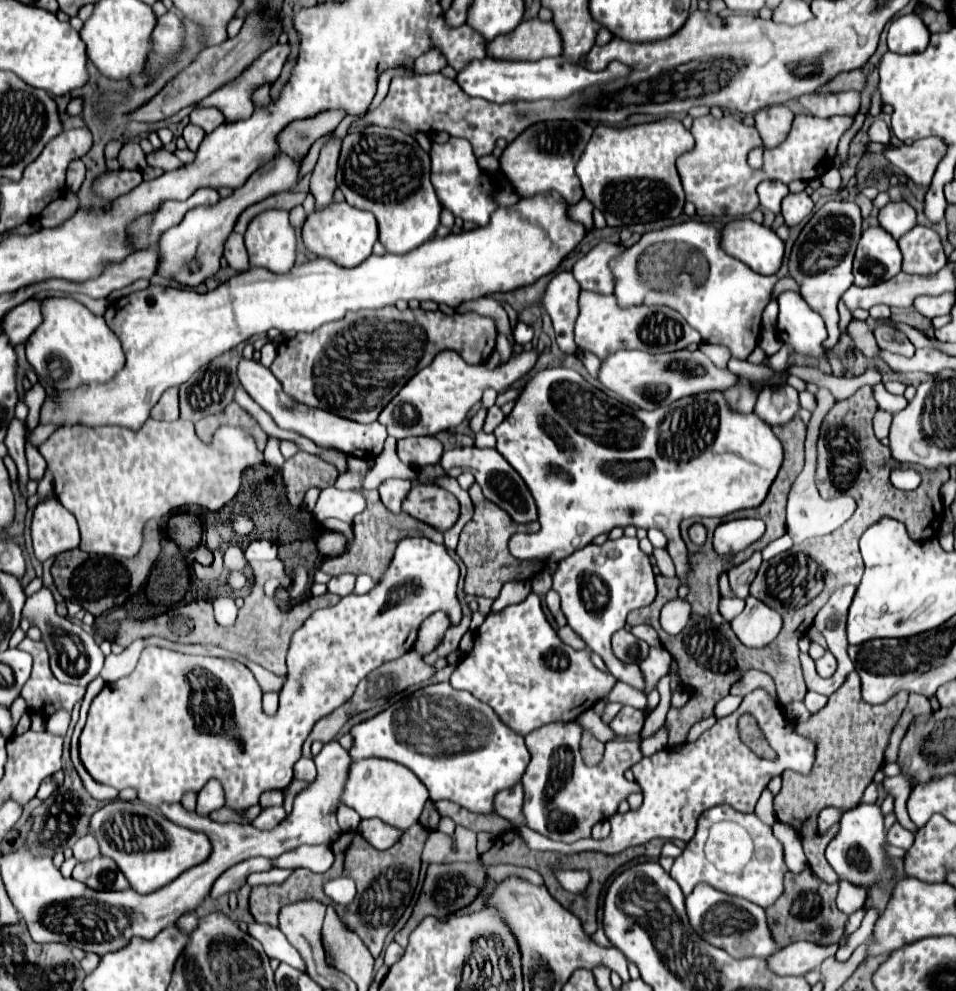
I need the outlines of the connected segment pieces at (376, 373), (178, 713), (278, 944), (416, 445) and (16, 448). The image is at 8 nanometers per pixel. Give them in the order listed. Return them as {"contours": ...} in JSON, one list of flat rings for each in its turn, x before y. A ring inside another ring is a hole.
{"contours":[[[394,305,376,311,354,311,346,313,340,321,322,325,312,333,298,333,292,339,284,339,278,345,278,355,270,365,270,371,282,383,286,395,308,407,320,407,324,411,342,415,352,421,376,421,378,413,390,403,390,399,412,379,420,369,432,363,432,359,444,351,454,349,466,363,484,363,496,347,496,325,490,317,482,317,474,311,444,315,442,311,424,309,396,309],[354,315,368,315,354,323]],[[408,537,408,539,402,539,402,541,398,543,398,547,396,547,394,559,392,559,392,563,390,563,386,575,382,577,382,581,380,581,372,591,368,591,366,595,348,595,348,597,342,597,342,601,340,601,338,605,334,605,334,607,314,611,314,613,308,617,308,621,294,633,292,645,290,645,290,651,288,651,288,675,286,675,286,679,284,679,284,687,280,689,280,707,278,707,278,711,276,711,274,717,268,717,268,715,262,713,262,707,260,707,260,703,262,703,262,691,260,691,260,685,256,683,256,679,254,679,252,673,240,673,240,683,242,683,242,685,248,685,248,683,250,683,250,685,254,687,254,699,252,699,252,703,248,703,248,695,246,695,246,703,240,703,240,705,236,707,236,689,234,689,236,683,234,683,234,679,236,679,236,671,238,671,238,669,242,671,242,667,234,667,234,669,230,669,230,671,228,671,228,669,224,671,224,665,242,665,242,663,238,663,238,661,234,661,234,659,214,659,214,657,202,657,202,655,184,655,184,653,176,653,176,651,162,649,162,647,146,647,146,649,142,651,140,659,138,659,136,669,134,669,130,675,126,675,126,677,122,677,122,679,118,679,118,681,114,681,114,683,106,683,104,689,102,689,102,691,96,695,96,699,92,701,90,711,88,711,86,727,84,727,82,735,80,735,80,759,82,759,84,767,86,767,86,771,88,771,96,781,106,783,106,785,112,785,112,787,116,787,116,789,134,787,134,789,138,789,138,799,144,801,144,803,148,803,148,805,152,805,152,807,158,807,162,801,180,801,182,795,184,795,186,791,196,791,196,793,198,793,210,779,218,779,220,785,222,785,222,789,224,789,226,807,230,807,232,811,238,811,238,813,240,813,240,811,246,811,250,805,258,803,260,793,264,793,264,791,268,791,268,789,286,789,286,787,290,785,294,763,302,757,302,745,304,745,306,737,310,735,314,723,316,723,320,717,324,717,326,713,334,711,336,707,340,707,346,699,350,699,352,693,354,693,354,689,356,689,356,685,360,683,360,679,364,679,370,671,374,671,374,669,378,669,382,663,392,661,392,659,398,659,398,657,402,657,406,651,410,651,412,645,414,645,414,641,416,641,418,627,422,625,422,621,424,621,426,617,430,617,430,615,436,613,436,611,444,611,444,613,450,617,452,625,458,625,458,623,460,623,460,619,462,619,462,609,460,609,458,597,456,597,456,581,458,581,458,565,456,565,456,561,448,555,448,551,446,551,444,545,438,545,438,543,434,543,434,541,426,539,426,537],[220,685,224,685,224,701,228,699,228,705,230,705,230,707,226,707,226,709,230,709,230,711,224,713,224,715,220,713],[198,713,200,713,200,715,206,715,206,739,198,739,198,735,202,733,202,729,194,727,194,725,196,725]],[[250,923,248,925,248,933,258,939,266,951,268,957,274,957,278,961,286,961,288,965,294,965,296,969,306,971,302,957,298,955,298,951,288,943,286,935,272,925,264,925,264,923]],[[406,437,398,441,398,457,410,467,436,465,442,457,442,443,436,437]],[[12,419,4,437,4,445,8,447,8,455,14,459,18,467,18,477,22,483,22,493,26,495,26,483,28,483,28,467,26,467,26,457,24,457,24,433,26,433,26,421]]]}

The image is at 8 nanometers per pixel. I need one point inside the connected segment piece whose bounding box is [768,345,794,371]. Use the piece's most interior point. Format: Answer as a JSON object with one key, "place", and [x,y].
{"place":[779,360]}

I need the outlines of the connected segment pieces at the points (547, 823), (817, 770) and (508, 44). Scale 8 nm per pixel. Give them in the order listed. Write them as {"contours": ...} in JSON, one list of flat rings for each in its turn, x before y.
{"contours":[[[578,721,550,723,526,735,526,747,532,753,532,761,520,781,524,787,522,813,530,829,562,843,574,843,580,837,588,837,598,821,608,819,618,811,620,801,628,799,630,793,640,793,640,785,626,781,624,771,644,757,640,751,642,739,608,741,604,759,596,767,588,767,580,757,580,737,582,727]],[[854,671,848,675,844,685,830,695,826,707,822,707,806,723,800,723,802,727,798,727,798,733,802,733,804,737,814,737,814,741,818,743,816,761,808,775,798,775,794,771,782,773,782,789,774,797,774,811,778,821,794,825,794,829,800,833,810,869,826,883,838,881,836,871,824,857,824,849,836,835,838,825,834,825,828,833,820,835,816,825,818,813,824,807,856,807,864,789,872,783,874,773,884,763,884,749,888,745,890,731,896,725,906,703,908,691,896,693,890,701,882,705,870,705,862,701,858,673]],[[528,19,520,21,518,29,510,31,508,35,498,35,496,39,488,41,486,55,492,59,512,59,512,61,540,61,542,57,558,57,562,53,562,41,556,27,548,21]]]}

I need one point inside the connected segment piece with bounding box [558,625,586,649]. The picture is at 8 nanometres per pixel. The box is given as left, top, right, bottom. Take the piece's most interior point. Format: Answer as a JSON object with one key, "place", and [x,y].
{"place":[565,633]}

